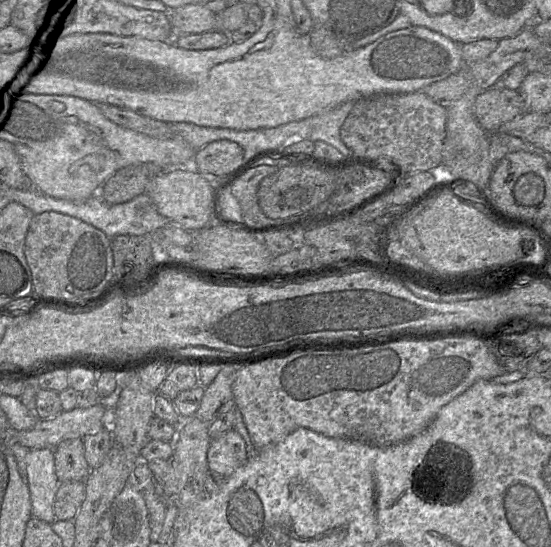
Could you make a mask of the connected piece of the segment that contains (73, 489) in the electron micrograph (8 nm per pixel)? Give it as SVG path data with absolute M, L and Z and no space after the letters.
M65 481L58 486L54 500L56 520L74 520L85 499L85 481Z

